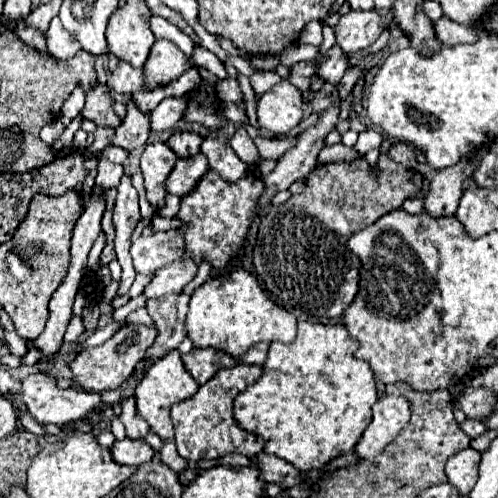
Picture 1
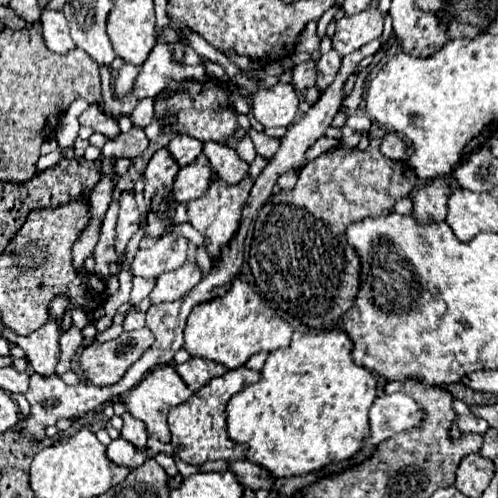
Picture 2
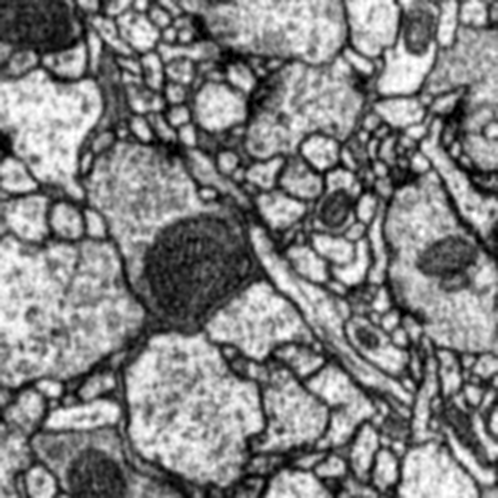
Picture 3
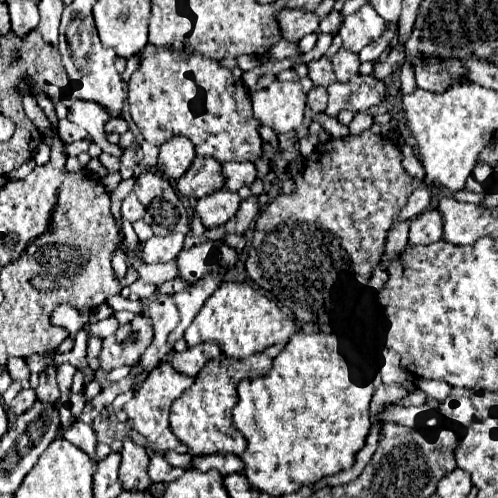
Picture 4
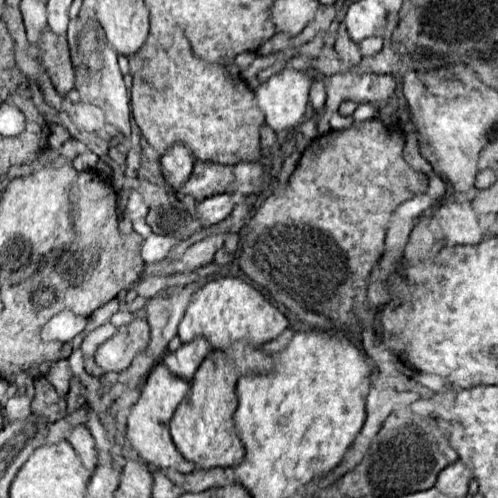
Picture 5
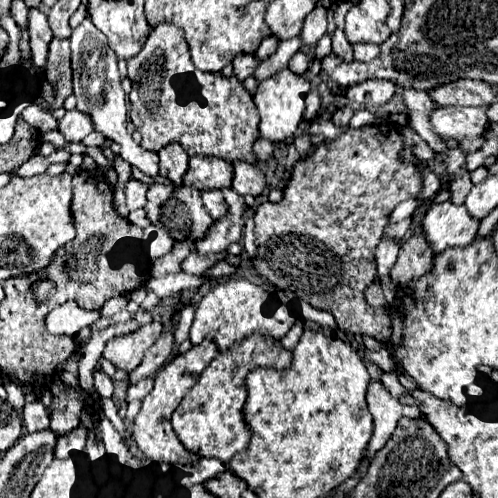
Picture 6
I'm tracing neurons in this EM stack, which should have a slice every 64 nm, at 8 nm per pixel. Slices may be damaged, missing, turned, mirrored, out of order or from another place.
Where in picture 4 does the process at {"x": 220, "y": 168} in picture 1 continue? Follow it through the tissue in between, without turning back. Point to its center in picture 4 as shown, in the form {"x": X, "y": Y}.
{"x": 237, "y": 175}

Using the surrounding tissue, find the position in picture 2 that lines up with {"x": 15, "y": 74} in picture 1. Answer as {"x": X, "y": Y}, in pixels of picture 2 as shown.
{"x": 18, "y": 73}

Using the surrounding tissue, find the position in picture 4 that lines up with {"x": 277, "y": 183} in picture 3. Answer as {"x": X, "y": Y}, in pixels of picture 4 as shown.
{"x": 220, "y": 183}

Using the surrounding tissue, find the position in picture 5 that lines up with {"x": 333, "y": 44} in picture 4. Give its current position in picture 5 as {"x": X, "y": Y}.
{"x": 336, "y": 32}

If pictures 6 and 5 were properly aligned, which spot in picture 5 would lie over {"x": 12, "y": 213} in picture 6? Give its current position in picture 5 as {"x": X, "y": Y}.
{"x": 20, "y": 211}

